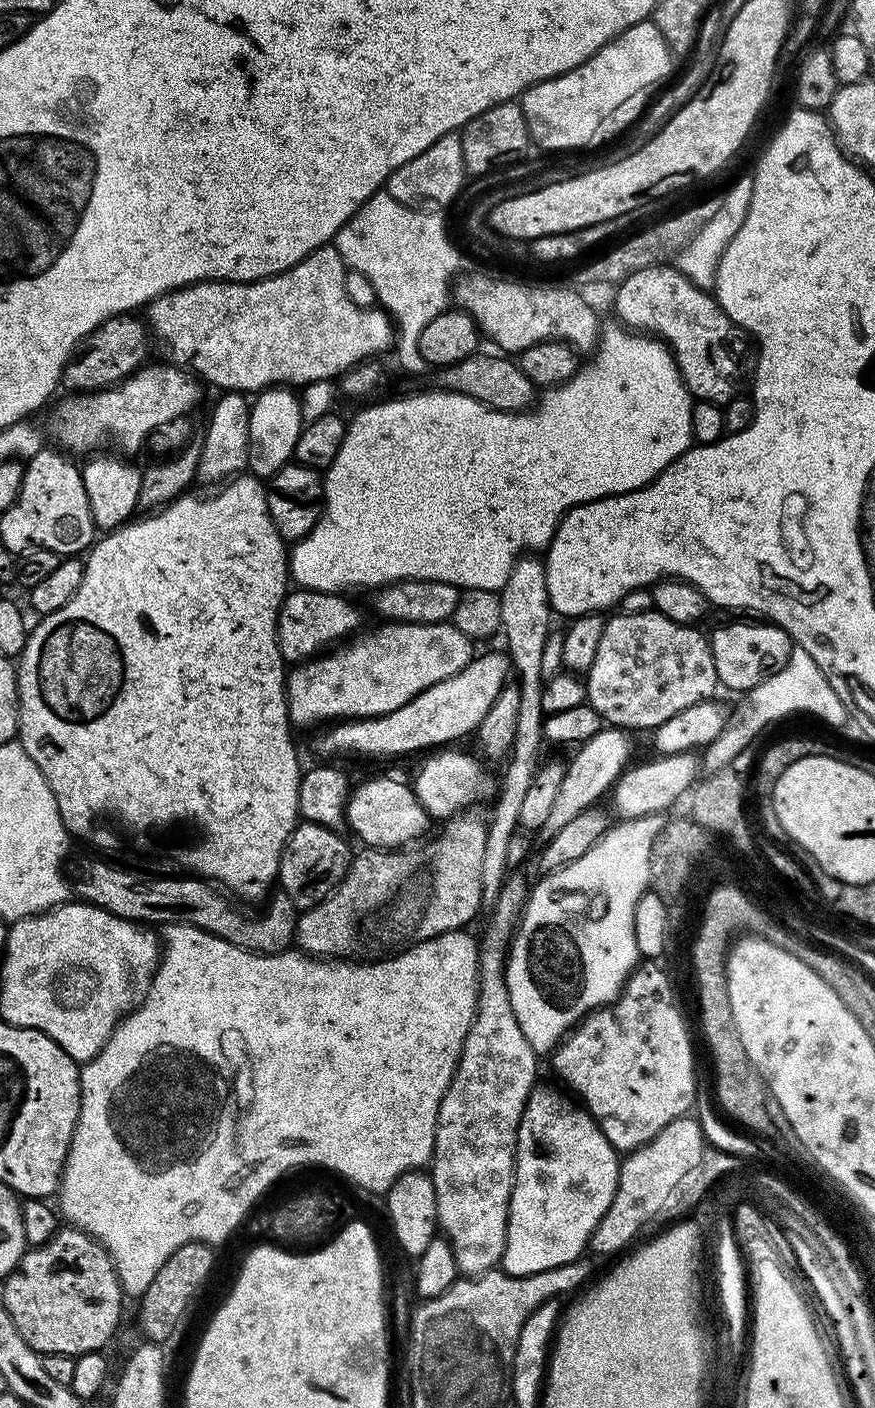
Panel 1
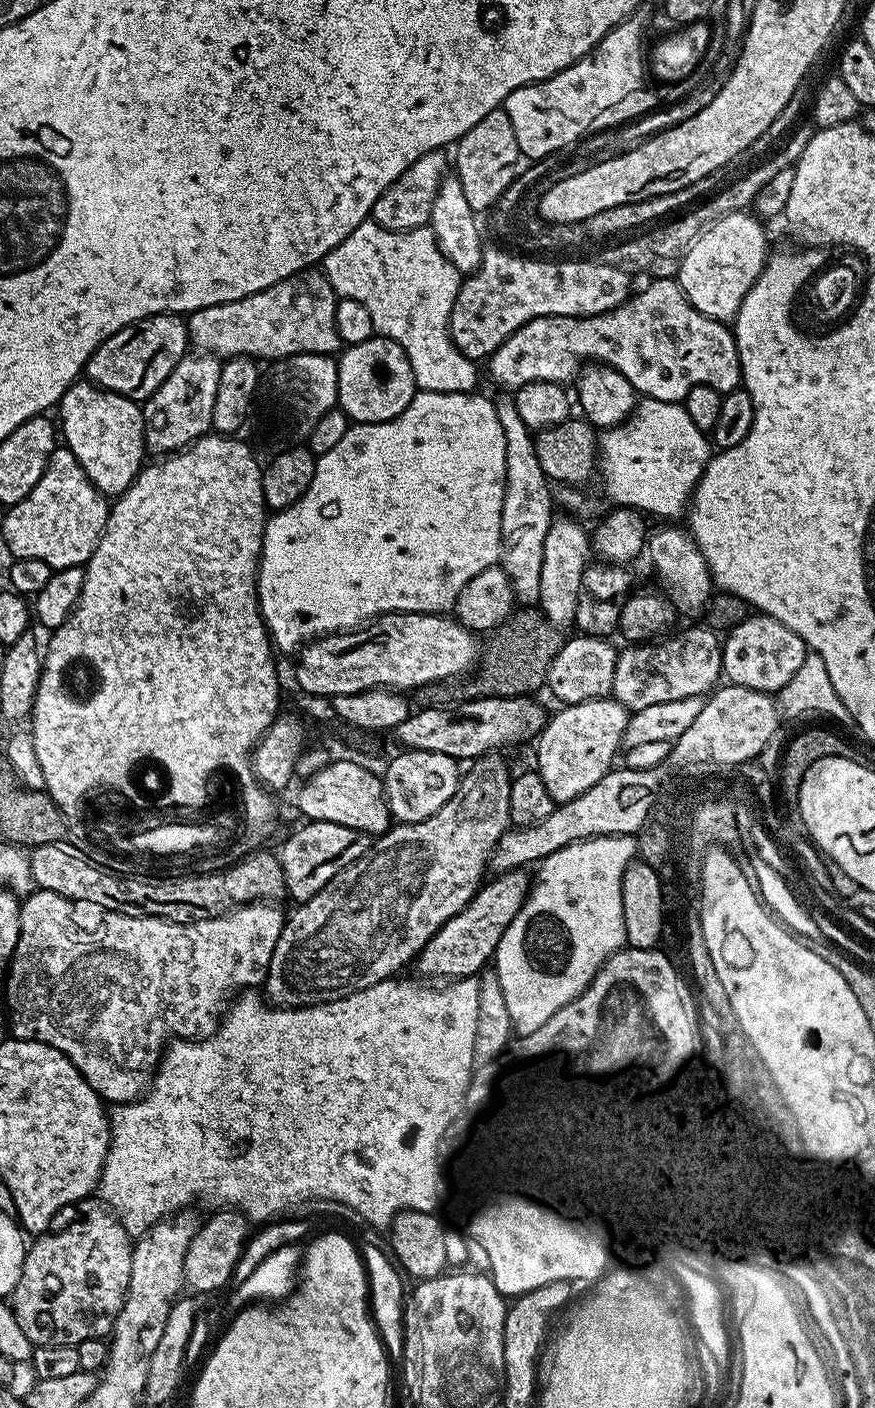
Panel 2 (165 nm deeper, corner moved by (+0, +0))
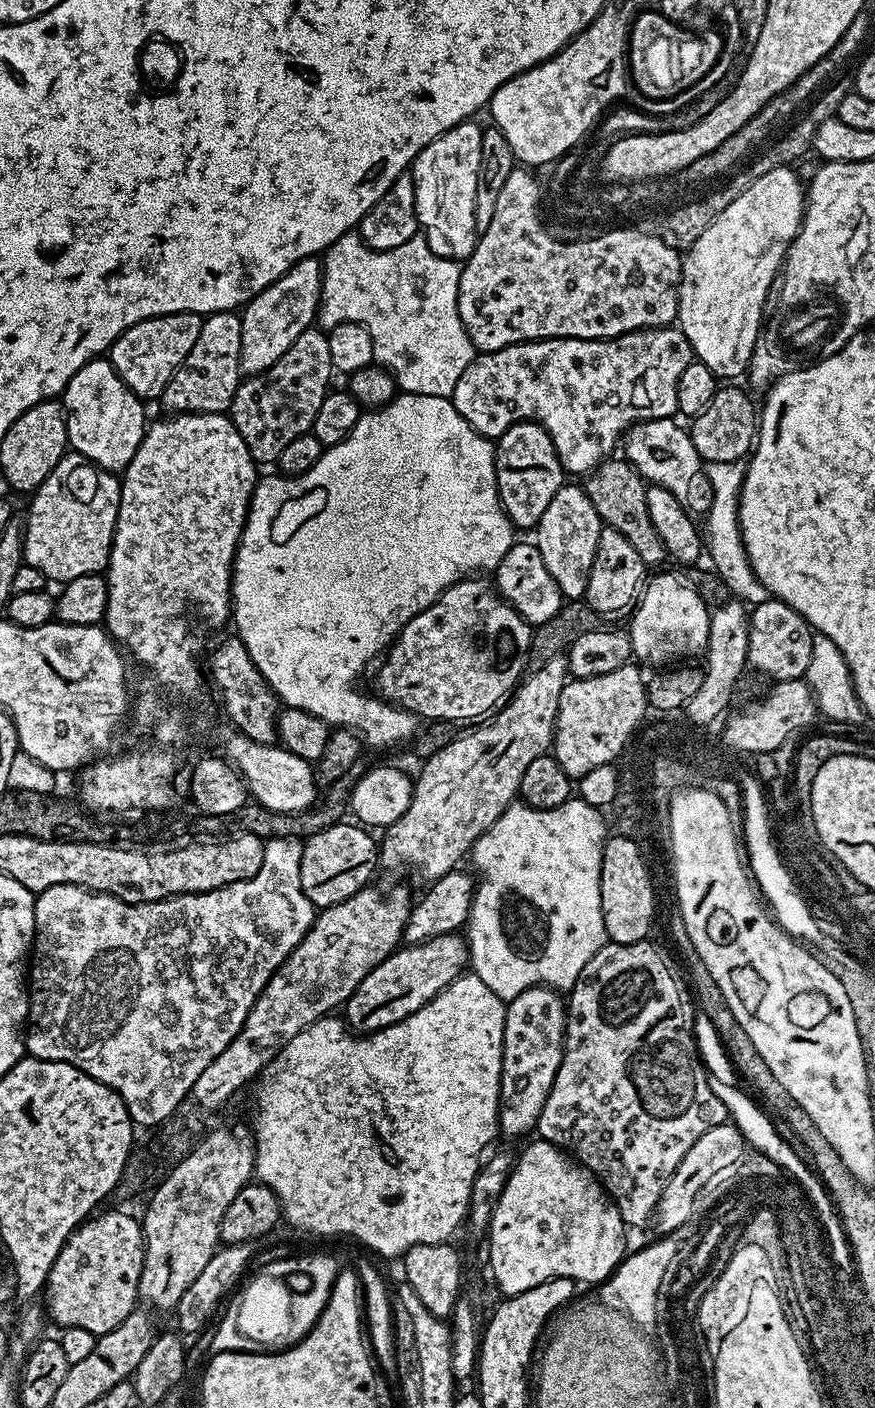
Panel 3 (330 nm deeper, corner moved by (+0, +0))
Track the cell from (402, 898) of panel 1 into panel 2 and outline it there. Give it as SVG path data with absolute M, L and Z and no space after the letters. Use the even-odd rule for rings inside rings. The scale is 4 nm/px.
M488 754L483 758L477 759L474 766L468 773L466 771L459 777L459 784L456 792L448 802L441 806L436 814L430 815L425 821L414 822L413 824L397 823L389 827L388 831L377 835L372 841L372 847L358 862L350 865L345 872L336 875L335 880L326 882L314 898L305 900L295 905L293 912L287 913L284 921L284 929L278 938L278 946L274 946L274 954L270 958L268 967L268 979L266 981L266 996L273 1005L281 1008L310 1008L314 1004L329 1004L338 998L346 998L358 990L366 990L366 986L374 986L378 982L395 977L399 968L404 968L413 963L416 957L420 955L421 950L426 946L434 934L438 934L440 927L454 914L458 914L468 905L470 898L480 888L482 881L485 879L484 872L488 868L488 858L492 855L492 847L502 838L502 834L507 832L510 827L508 811L510 810L510 786L512 785L512 776L510 771L504 767L500 760L495 760L495 755Z

